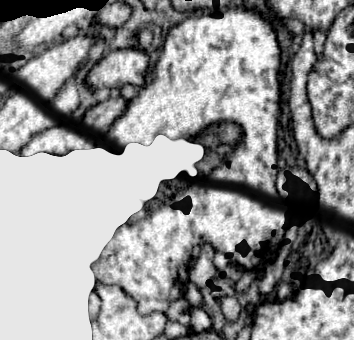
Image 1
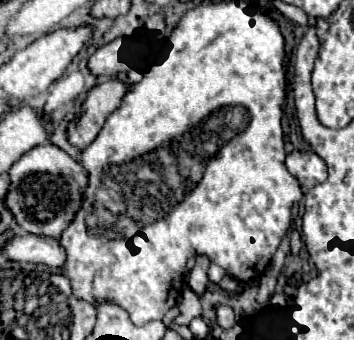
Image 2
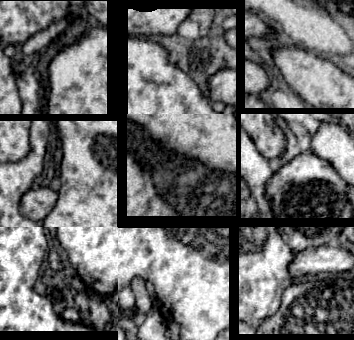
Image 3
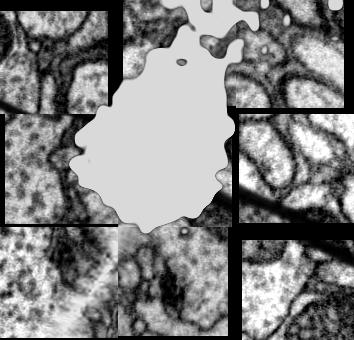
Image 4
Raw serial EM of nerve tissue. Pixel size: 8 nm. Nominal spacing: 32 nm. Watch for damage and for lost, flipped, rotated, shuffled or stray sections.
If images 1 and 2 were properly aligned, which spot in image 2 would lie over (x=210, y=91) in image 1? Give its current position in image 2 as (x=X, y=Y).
(x=217, y=75)

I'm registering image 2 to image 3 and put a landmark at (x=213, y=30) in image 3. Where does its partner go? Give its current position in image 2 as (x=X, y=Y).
(x=138, y=0)

